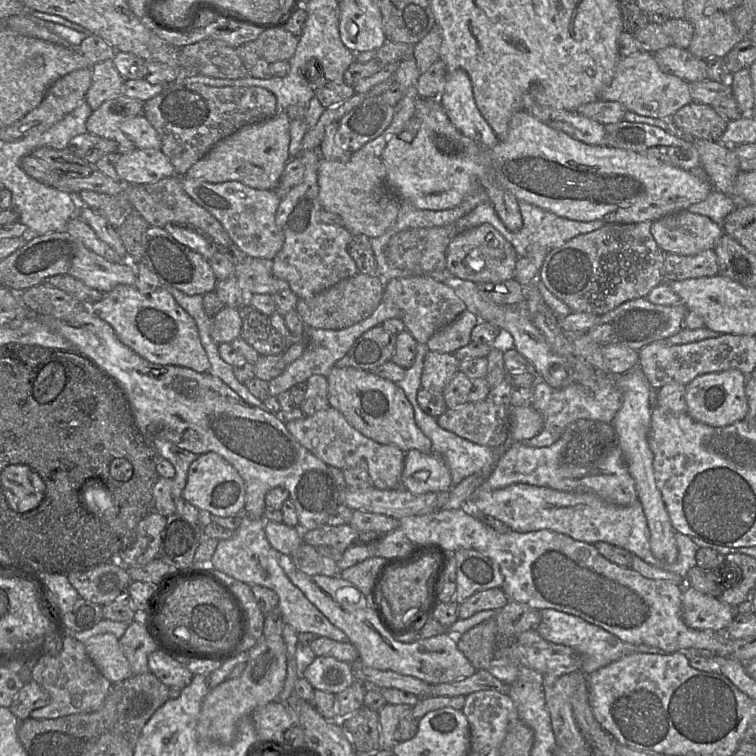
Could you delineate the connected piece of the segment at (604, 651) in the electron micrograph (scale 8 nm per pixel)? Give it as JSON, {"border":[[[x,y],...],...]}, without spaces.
{"border":[[[554,609],[540,610],[541,621],[536,626],[537,633],[549,642],[562,644],[575,649],[582,657],[582,672],[588,675],[619,658],[635,653],[669,654],[657,647],[634,645],[624,642],[613,634],[597,627],[582,618]]]}

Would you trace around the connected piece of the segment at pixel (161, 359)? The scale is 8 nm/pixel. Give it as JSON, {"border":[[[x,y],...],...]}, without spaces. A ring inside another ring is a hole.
{"border":[[[119,284],[110,292],[104,293],[101,300],[90,306],[90,310],[113,328],[124,345],[147,361],[160,365],[182,366],[198,373],[209,372],[211,364],[201,344],[194,319],[175,301],[166,288],[142,294],[134,286]]]}

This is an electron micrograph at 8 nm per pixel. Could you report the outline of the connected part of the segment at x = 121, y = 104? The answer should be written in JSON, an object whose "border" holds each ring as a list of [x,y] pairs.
{"border":[[[123,93],[112,96],[92,111],[86,121],[87,131],[102,138],[115,140],[119,154],[134,150],[135,144],[121,131],[120,125],[143,114],[144,102]]]}

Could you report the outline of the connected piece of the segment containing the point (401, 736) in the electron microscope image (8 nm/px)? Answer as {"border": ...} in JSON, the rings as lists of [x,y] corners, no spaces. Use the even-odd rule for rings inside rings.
{"border":[[[427,696],[420,697],[414,705],[399,721],[395,731],[395,742],[404,742],[413,738],[417,732],[420,720],[430,711],[444,707],[462,710],[466,696]]]}

